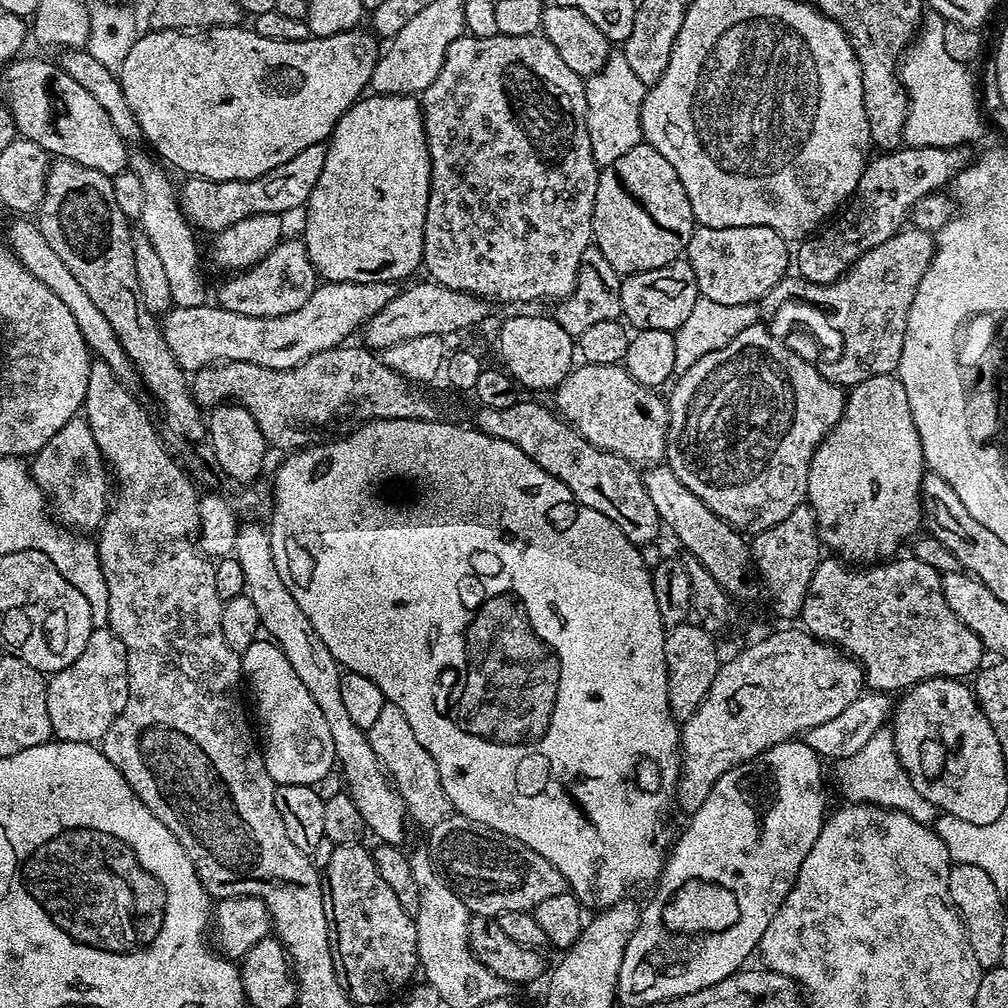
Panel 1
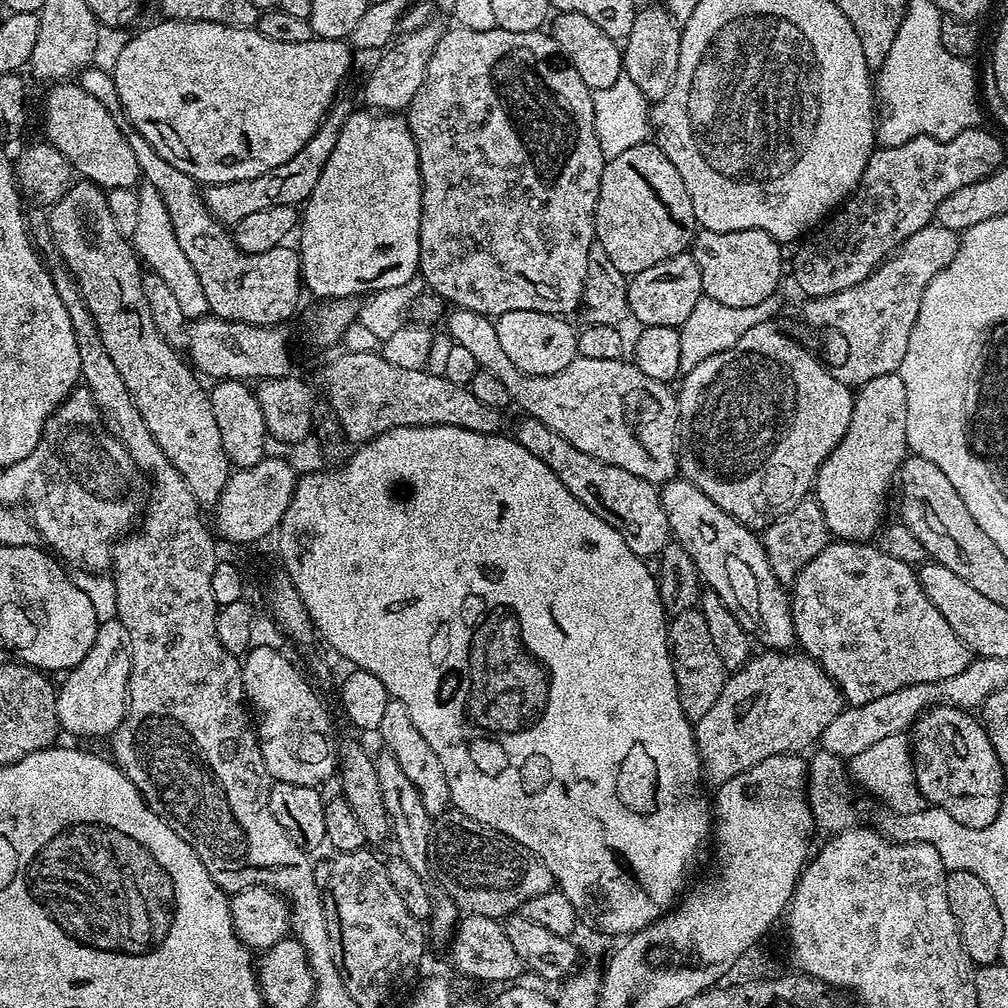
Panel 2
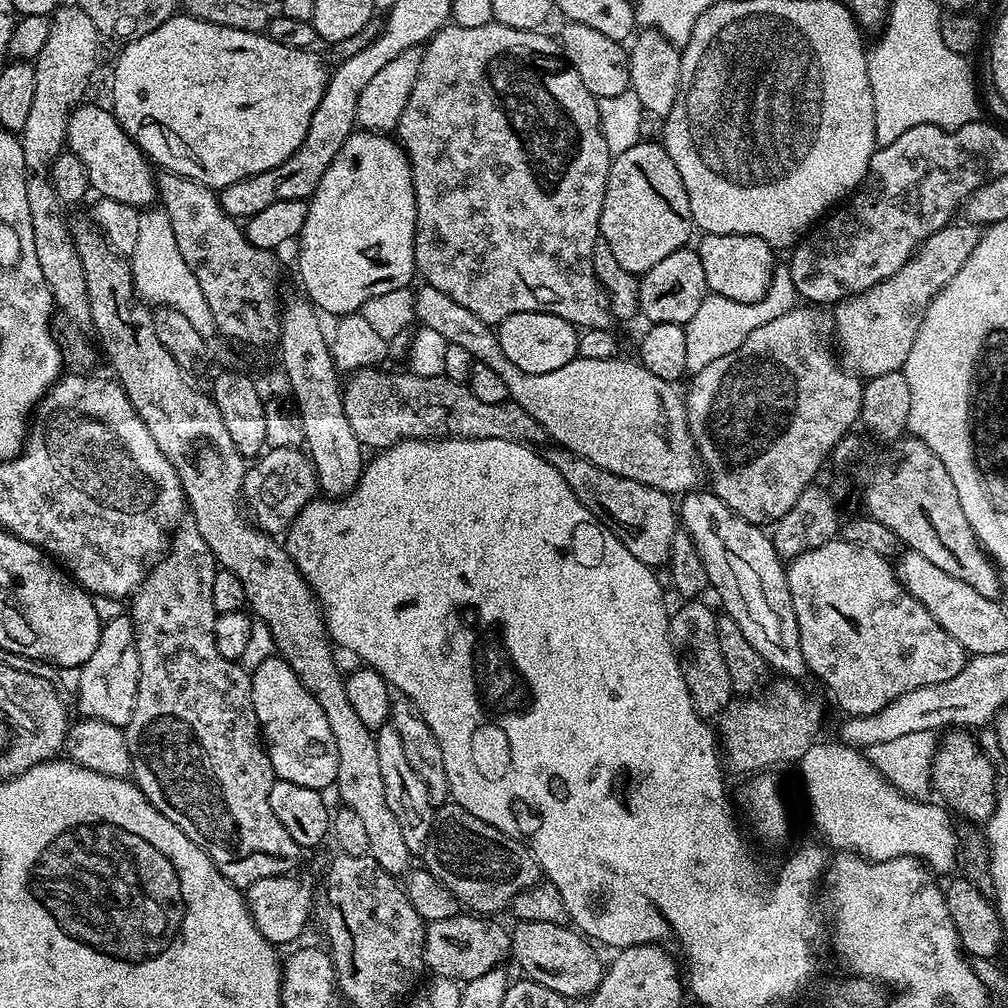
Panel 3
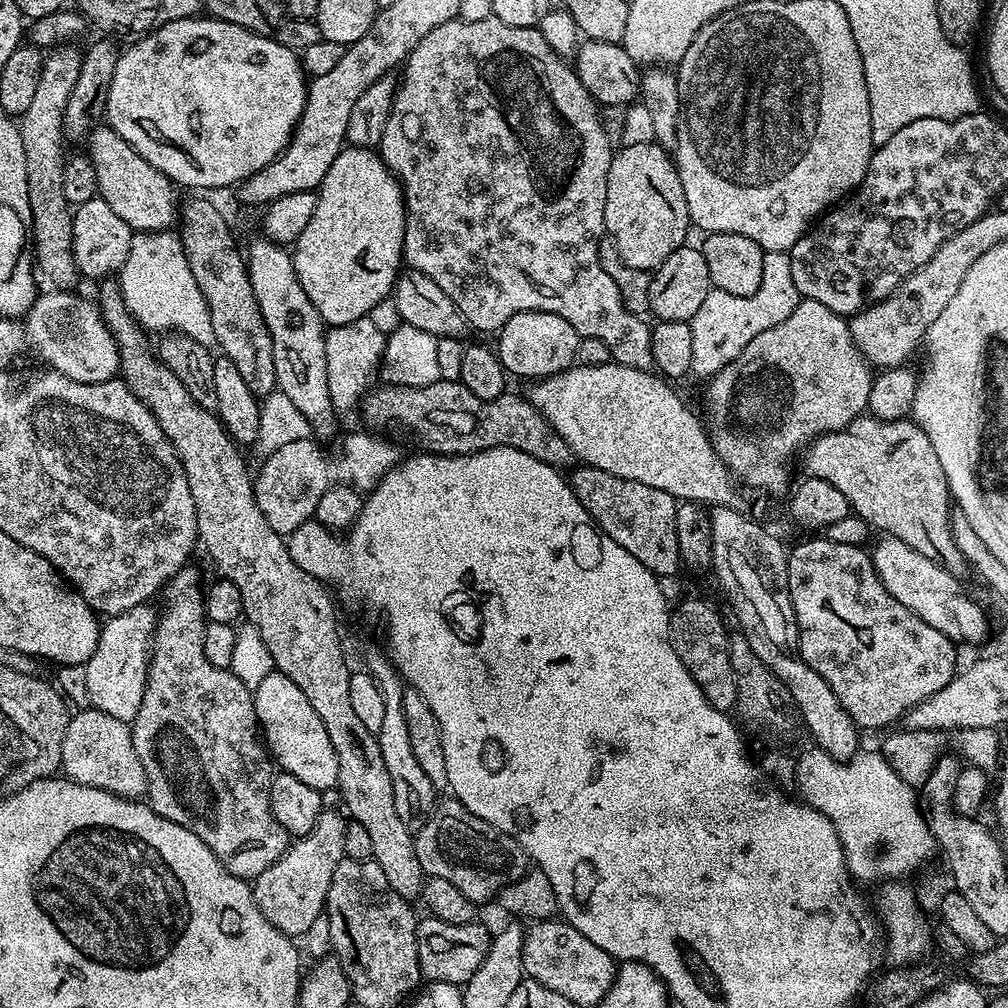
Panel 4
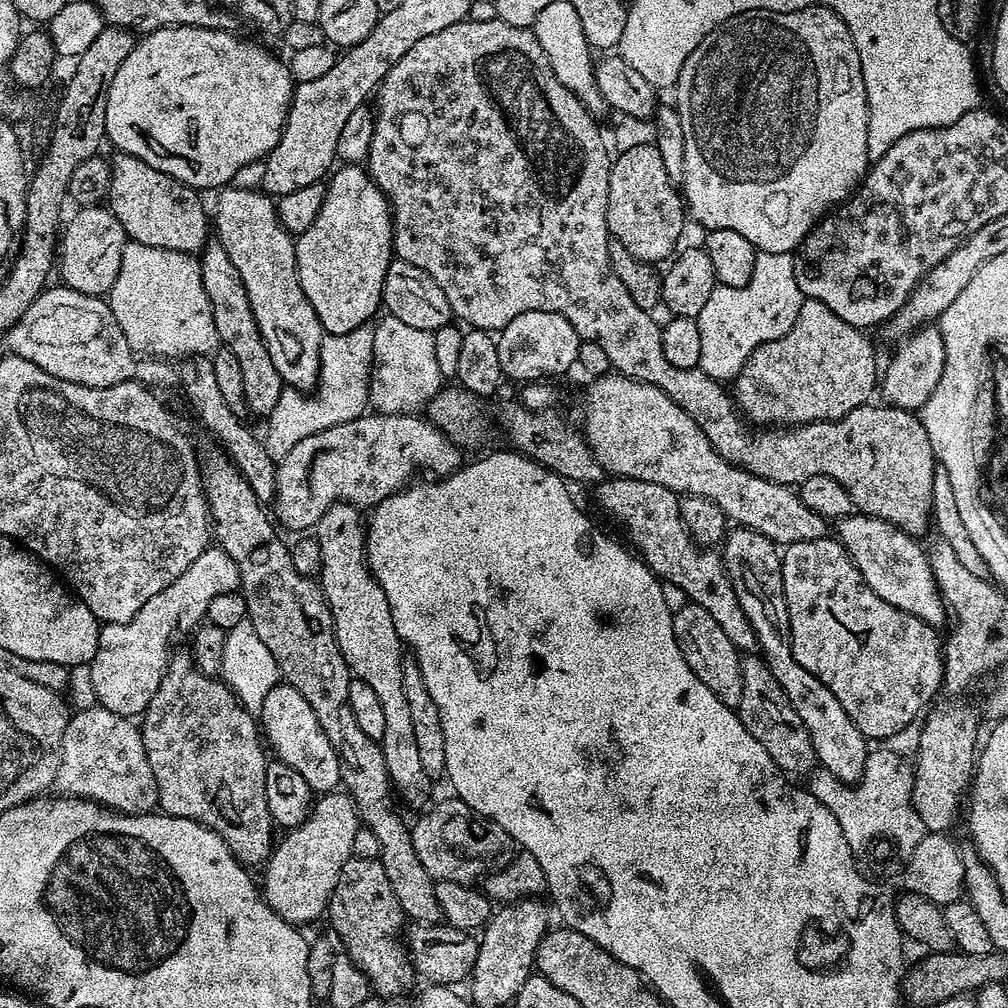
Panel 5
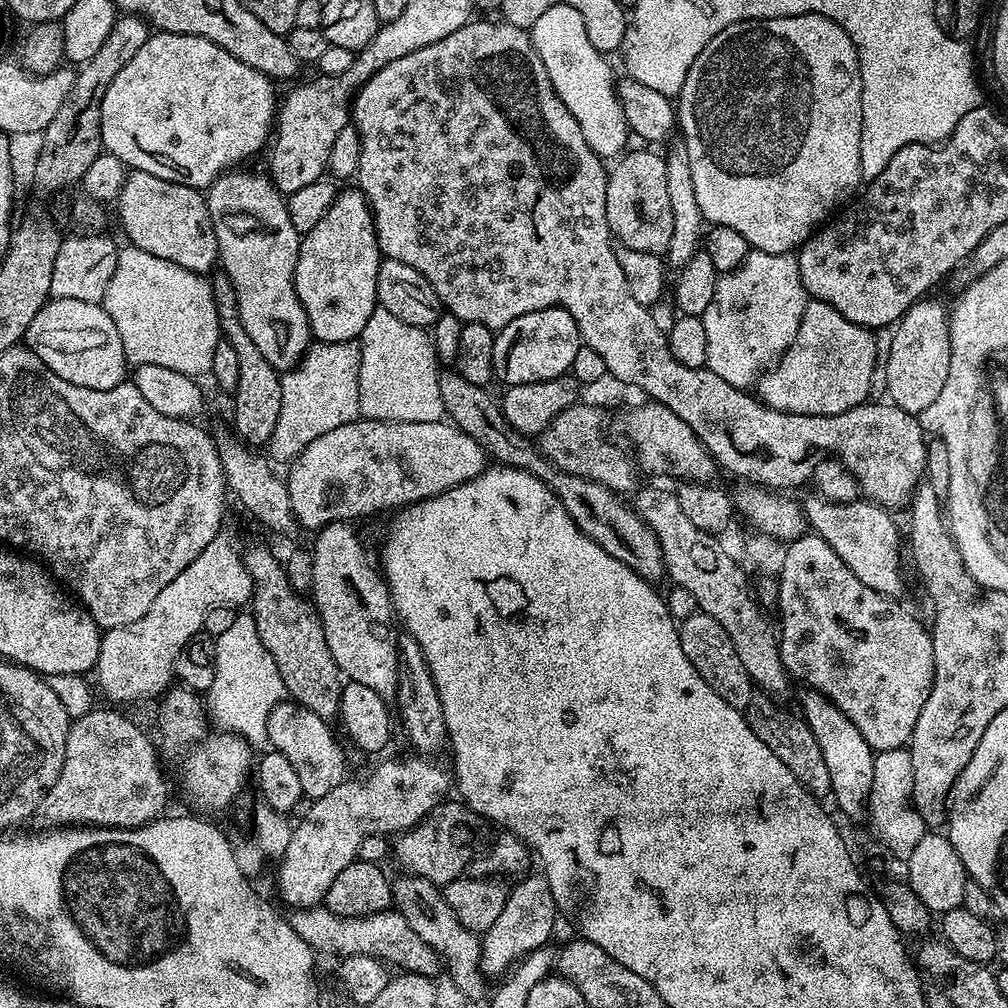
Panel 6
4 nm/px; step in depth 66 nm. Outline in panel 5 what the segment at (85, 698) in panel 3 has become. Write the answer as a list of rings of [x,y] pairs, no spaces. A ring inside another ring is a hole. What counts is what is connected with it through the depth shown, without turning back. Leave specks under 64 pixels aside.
[[[209,546],[186,566],[181,576],[170,582],[170,586],[158,590],[130,622],[104,624],[96,653],[87,669],[92,679],[92,692],[96,695],[95,703],[119,716],[143,717],[150,706],[150,698],[154,698],[162,678],[169,671],[168,647],[176,627],[183,620],[199,621],[207,617],[210,601],[218,598],[218,594],[235,592],[239,587],[240,575],[234,560],[219,546]]]

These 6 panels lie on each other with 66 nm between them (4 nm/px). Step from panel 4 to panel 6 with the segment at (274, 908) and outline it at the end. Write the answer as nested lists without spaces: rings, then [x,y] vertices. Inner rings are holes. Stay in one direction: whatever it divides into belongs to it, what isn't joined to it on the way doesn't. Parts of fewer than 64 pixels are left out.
[[[412,754],[409,760],[384,760],[365,780],[345,778],[341,784],[334,786],[334,790],[330,790],[330,794],[311,801],[307,805],[308,813],[292,829],[290,846],[286,846],[283,856],[278,860],[280,869],[276,872],[276,888],[281,898],[289,904],[289,909],[317,907],[330,890],[330,882],[334,882],[336,875],[357,859],[362,838],[407,832],[425,820],[437,804],[447,797],[444,795],[448,792],[448,780],[450,784],[449,773],[447,776],[436,762],[419,754]]]

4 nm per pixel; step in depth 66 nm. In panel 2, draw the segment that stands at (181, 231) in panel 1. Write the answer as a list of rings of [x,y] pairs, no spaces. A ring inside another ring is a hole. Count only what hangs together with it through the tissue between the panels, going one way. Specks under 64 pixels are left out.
[[[146,182],[141,183],[138,188],[138,226],[134,226],[134,234],[130,240],[141,261],[173,290],[174,296],[178,298],[178,303],[188,318],[209,315],[202,282],[198,282],[198,274],[194,274],[194,266],[190,266],[186,254],[182,254],[182,246],[178,246],[178,238],[174,234],[170,214],[166,214],[166,202],[162,202],[162,198],[156,193],[156,188]]]

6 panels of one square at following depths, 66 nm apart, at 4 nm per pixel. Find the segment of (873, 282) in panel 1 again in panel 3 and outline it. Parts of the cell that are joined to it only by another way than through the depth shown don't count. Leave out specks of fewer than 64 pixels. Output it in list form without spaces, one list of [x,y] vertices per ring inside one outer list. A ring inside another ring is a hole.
[[[967,222],[958,224],[947,224],[926,238],[926,242],[913,252],[898,274],[835,305],[830,316],[835,335],[840,335],[852,359],[851,367],[861,377],[871,378],[903,369],[910,346],[914,346],[914,338],[918,338],[918,326],[922,326],[922,318],[932,300],[954,278],[954,274],[966,266],[966,258],[970,258],[974,246],[978,246],[980,241],[982,232],[977,225]]]

